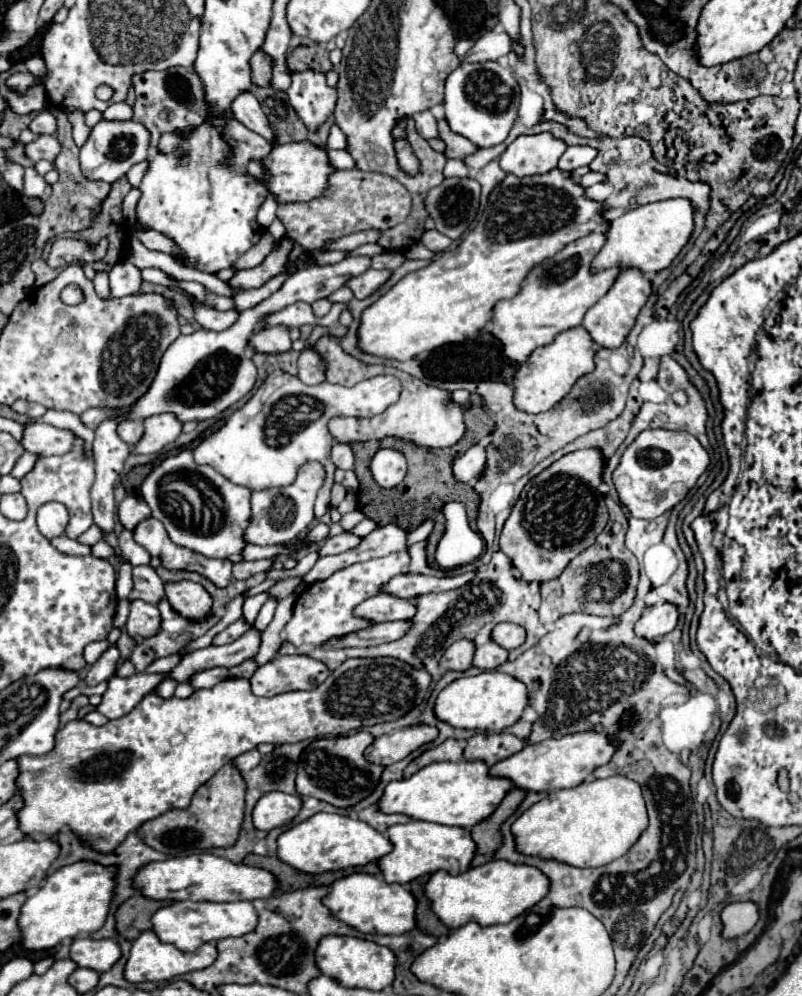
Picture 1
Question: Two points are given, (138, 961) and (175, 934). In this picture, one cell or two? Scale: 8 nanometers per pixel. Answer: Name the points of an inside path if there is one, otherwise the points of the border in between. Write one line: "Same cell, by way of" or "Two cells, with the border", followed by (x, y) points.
Two cells, with the border (152, 929), (161, 942), (173, 944), (173, 946), (176, 946), (183, 952), (193, 953), (203, 944), (215, 944)

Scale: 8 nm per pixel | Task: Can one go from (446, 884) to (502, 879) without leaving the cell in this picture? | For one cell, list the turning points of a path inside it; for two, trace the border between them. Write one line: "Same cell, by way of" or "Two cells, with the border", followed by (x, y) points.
Same cell, by way of (504, 883)

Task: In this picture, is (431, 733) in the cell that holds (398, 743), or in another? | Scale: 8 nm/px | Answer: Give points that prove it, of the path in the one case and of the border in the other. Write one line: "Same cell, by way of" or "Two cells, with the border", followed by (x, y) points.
Same cell, by way of (415, 741)

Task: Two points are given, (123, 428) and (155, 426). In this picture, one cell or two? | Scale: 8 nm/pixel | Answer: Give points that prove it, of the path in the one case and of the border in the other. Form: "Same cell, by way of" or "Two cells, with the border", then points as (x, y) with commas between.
Two cells, with the border (130, 447), (133, 447), (135, 444), (137, 444), (137, 442), (139, 442), (139, 440), (141, 440), (141, 438), (143, 437), (144, 426), (142, 421)

